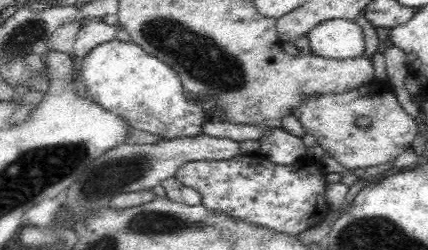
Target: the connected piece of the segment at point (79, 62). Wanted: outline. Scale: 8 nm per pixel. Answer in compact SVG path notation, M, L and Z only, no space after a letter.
M89 20L78 29L71 57L79 72L83 66L83 58L95 46L114 39L115 30L116 26L110 26L99 20Z

